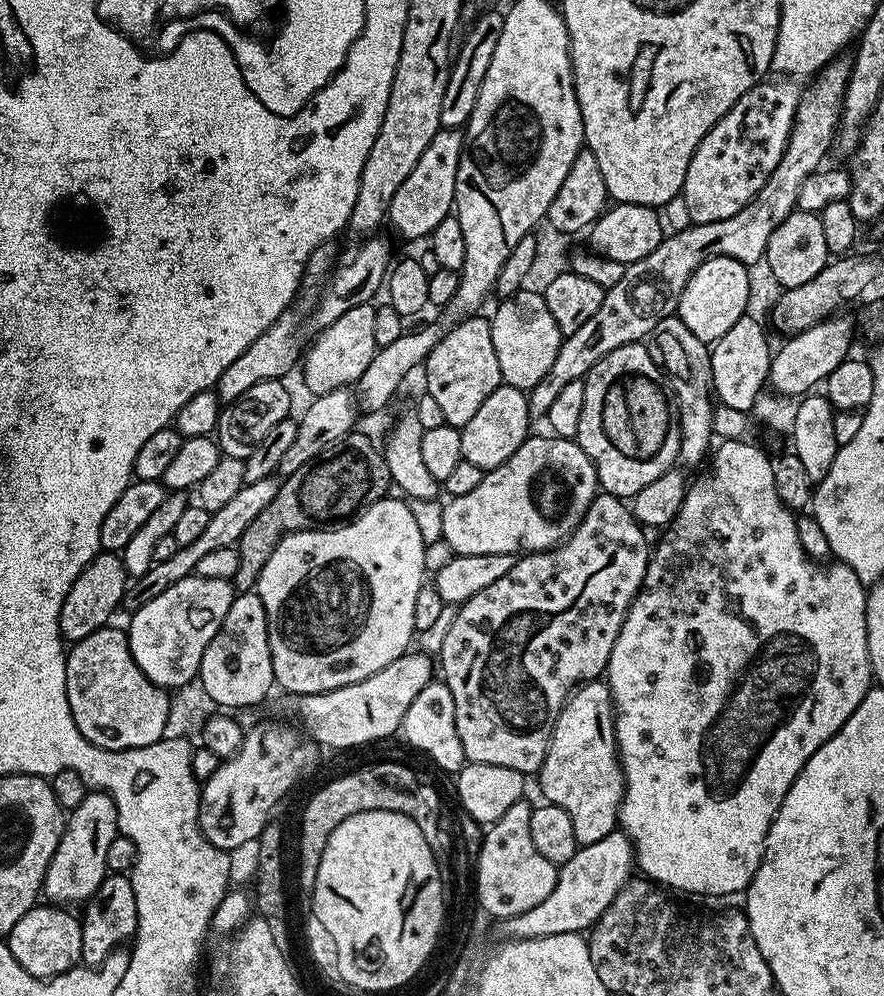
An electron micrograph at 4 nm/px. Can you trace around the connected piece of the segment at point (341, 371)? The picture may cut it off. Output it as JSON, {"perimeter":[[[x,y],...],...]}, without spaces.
{"perimeter":[[[371,303],[362,306],[354,306],[354,310],[346,310],[338,322],[330,322],[321,332],[315,333],[312,345],[307,345],[306,351],[302,356],[302,368],[304,364],[304,384],[312,391],[313,397],[326,394],[328,391],[348,388],[355,385],[360,379],[360,375],[370,366],[370,362],[376,356],[376,343],[374,342],[374,314],[376,308]]]}

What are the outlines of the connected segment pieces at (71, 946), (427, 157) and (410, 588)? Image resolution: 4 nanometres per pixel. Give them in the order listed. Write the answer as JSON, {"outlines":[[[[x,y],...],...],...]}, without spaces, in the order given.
{"outlines":[[[[40,902],[18,918],[6,943],[10,954],[14,954],[18,966],[22,966],[26,974],[34,974],[34,978],[39,980],[49,980],[58,974],[66,974],[81,963],[82,926],[80,920],[68,912],[71,911],[67,907]]],[[[441,128],[434,134],[430,146],[422,150],[422,158],[406,174],[406,182],[398,186],[398,194],[388,207],[387,223],[400,236],[408,240],[420,240],[431,237],[434,226],[442,222],[453,211],[456,202],[456,179],[458,162],[464,149],[464,133],[459,128]]],[[[392,499],[375,500],[359,514],[339,526],[324,526],[319,530],[291,532],[286,538],[282,538],[282,542],[278,542],[274,554],[270,554],[270,562],[262,566],[262,574],[256,580],[254,591],[262,598],[262,606],[266,606],[270,658],[274,666],[276,684],[284,687],[288,694],[309,696],[319,694],[319,692],[338,690],[354,682],[362,682],[362,678],[370,678],[370,674],[390,666],[390,662],[394,662],[399,656],[409,651],[411,644],[408,643],[411,640],[413,643],[415,633],[414,606],[420,588],[425,587],[426,584],[424,580],[424,532],[420,529],[415,514],[407,508],[409,505],[403,499],[400,499],[401,501]]]]}

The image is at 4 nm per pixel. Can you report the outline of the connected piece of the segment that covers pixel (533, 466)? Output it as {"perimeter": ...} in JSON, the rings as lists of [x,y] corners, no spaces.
{"perimeter":[[[529,435],[502,466],[485,471],[475,490],[447,501],[449,504],[440,516],[440,532],[455,555],[545,552],[561,544],[579,526],[590,502],[598,495],[596,471],[575,439],[547,435]]]}

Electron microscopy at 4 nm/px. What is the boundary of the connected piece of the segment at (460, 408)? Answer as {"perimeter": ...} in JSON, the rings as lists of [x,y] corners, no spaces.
{"perimeter":[[[480,314],[469,316],[467,320],[451,325],[445,331],[442,342],[438,342],[438,346],[434,346],[434,350],[430,350],[430,354],[424,359],[422,365],[424,384],[428,387],[425,388],[426,394],[430,398],[434,398],[434,402],[438,402],[438,407],[442,409],[444,423],[452,428],[464,428],[466,422],[470,422],[470,418],[474,418],[478,406],[482,406],[482,402],[486,402],[486,398],[490,398],[490,394],[494,394],[494,390],[499,388],[502,383],[498,354],[494,354],[492,326],[485,317],[484,320],[482,317],[483,315]]]}

